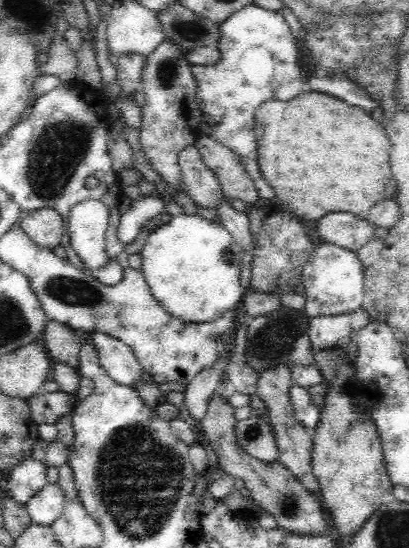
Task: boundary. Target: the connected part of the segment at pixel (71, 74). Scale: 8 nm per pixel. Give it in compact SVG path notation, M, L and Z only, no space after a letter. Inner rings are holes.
M64 36L52 40L46 62L40 66L39 76L56 76L62 83L74 82L78 64L76 54L66 44Z

